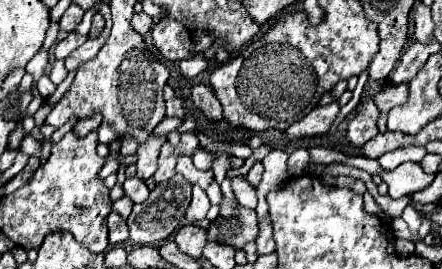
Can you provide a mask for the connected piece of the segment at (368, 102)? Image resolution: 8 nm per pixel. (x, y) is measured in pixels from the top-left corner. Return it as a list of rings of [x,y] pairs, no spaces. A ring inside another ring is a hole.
[[[364,96],[362,104],[360,104],[360,108],[356,112],[356,116],[348,122],[348,128],[346,128],[346,140],[348,140],[348,144],[360,148],[368,140],[372,140],[378,134],[378,128],[376,128],[378,116],[380,116],[380,112],[378,112],[376,104],[372,102],[372,98]]]

